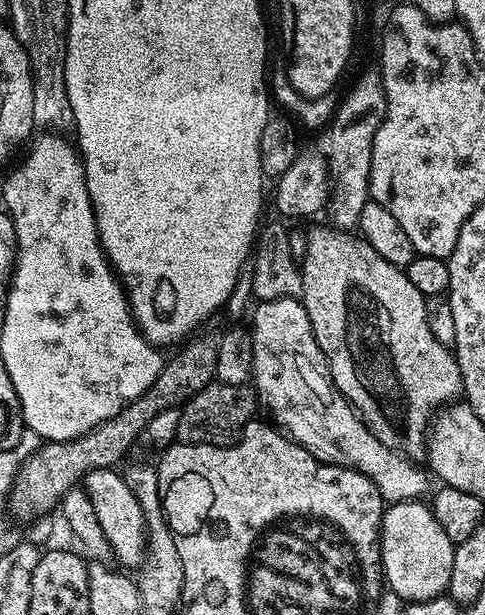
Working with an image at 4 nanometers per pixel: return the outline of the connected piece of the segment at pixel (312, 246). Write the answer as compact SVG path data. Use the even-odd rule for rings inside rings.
M326 223L318 229L313 229L309 233L309 238L305 241L305 258L300 258L301 266L301 296L299 298L307 311L307 319L311 319L311 331L319 343L319 347L325 356L325 364L329 367L329 375L333 378L333 385L344 397L349 400L349 404L363 415L371 432L386 445L396 449L406 455L417 455L413 453L422 452L427 441L427 422L430 420L429 409L442 406L445 400L451 398L455 393L460 394L461 372L457 366L456 356L451 352L450 346L439 343L435 335L431 335L431 327L427 324L427 311L425 303L427 298L411 284L411 279L407 279L404 268L400 265L387 263L371 243L367 243L365 238L353 231L346 231L340 227L334 227Z

